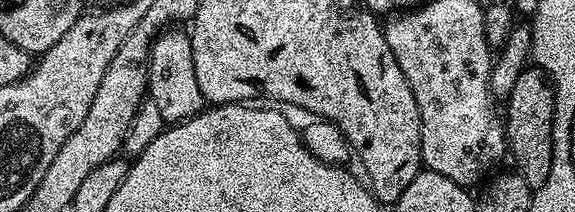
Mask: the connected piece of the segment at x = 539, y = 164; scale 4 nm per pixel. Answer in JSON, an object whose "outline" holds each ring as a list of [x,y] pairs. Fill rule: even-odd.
{"outline":[[[529,65],[518,77],[506,100],[506,147],[516,162],[514,171],[533,189],[546,185],[552,168],[552,126],[556,108],[556,88],[541,67]]]}

